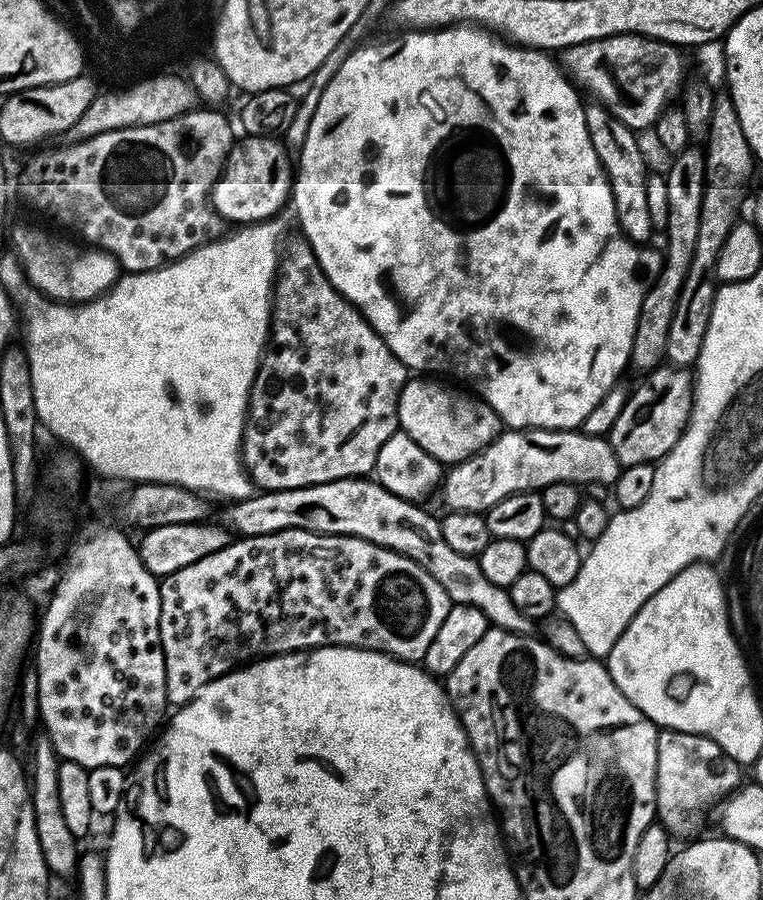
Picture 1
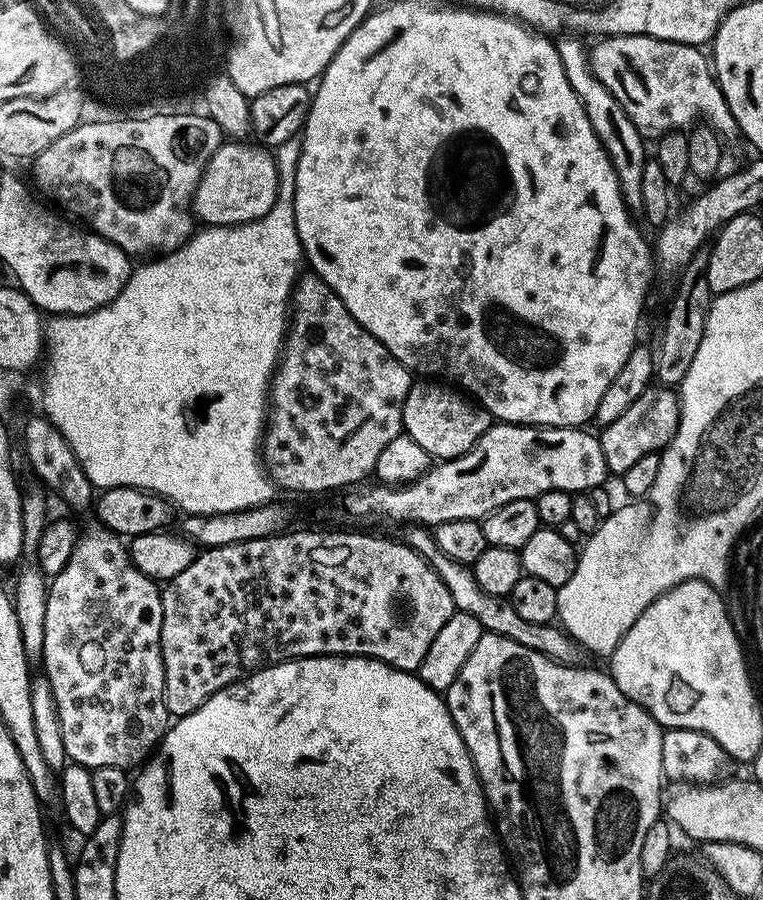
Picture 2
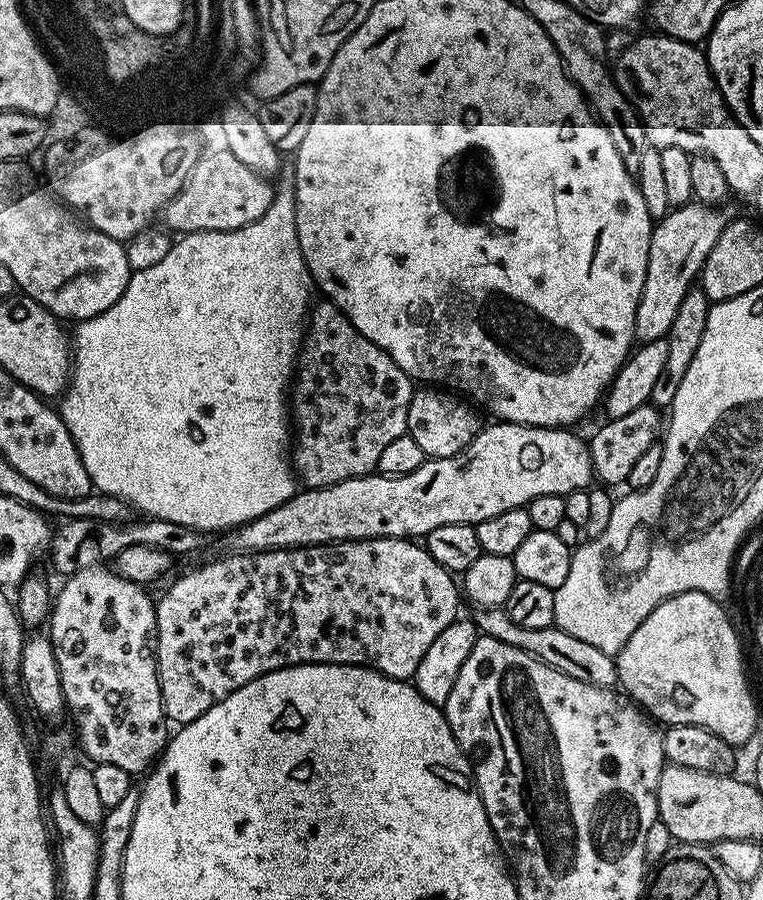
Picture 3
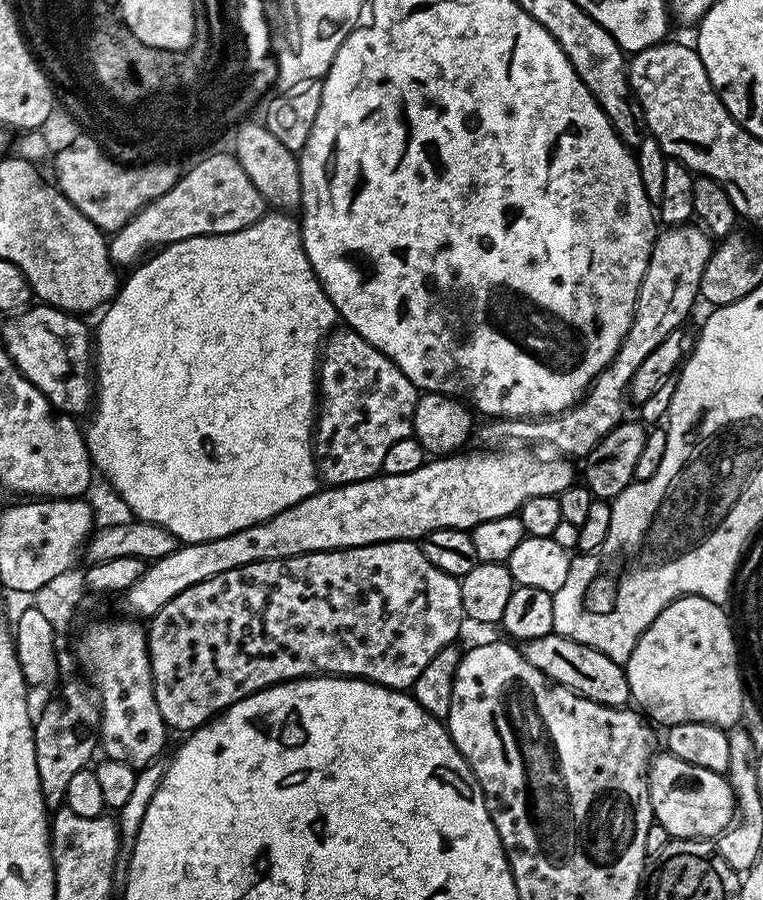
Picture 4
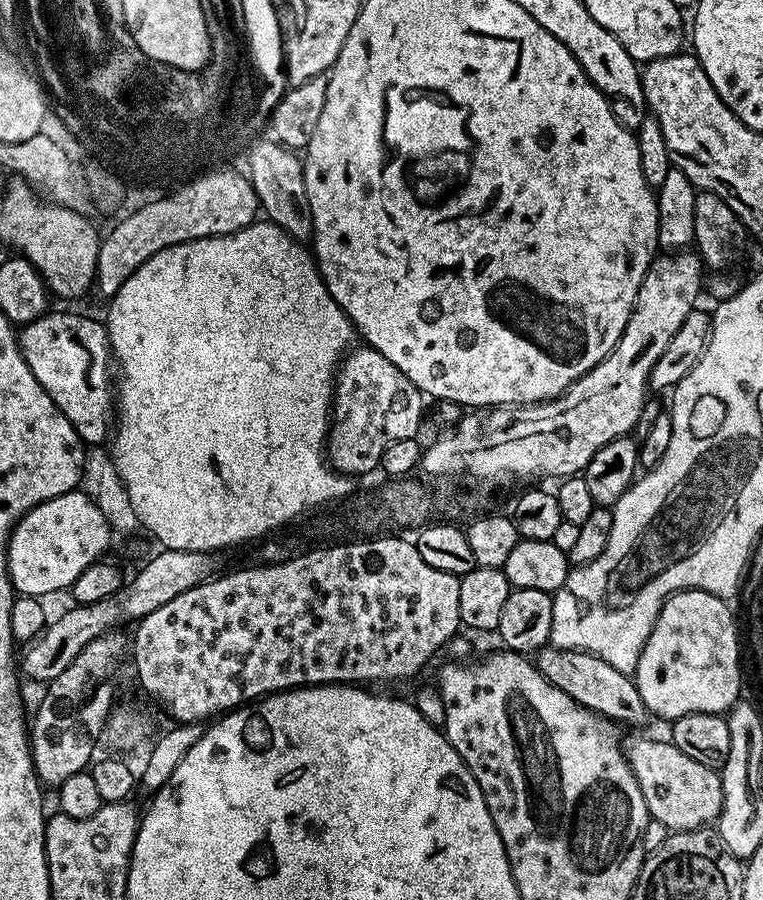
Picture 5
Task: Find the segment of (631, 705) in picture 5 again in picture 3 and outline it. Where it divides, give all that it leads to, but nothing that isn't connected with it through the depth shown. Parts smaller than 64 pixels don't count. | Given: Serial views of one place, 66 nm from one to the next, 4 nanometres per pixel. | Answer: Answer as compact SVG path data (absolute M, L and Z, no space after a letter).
M486 608L475 614L477 616L474 616L474 623L483 635L498 638L498 642L506 642L506 646L518 646L518 650L526 650L526 654L546 662L546 666L554 666L554 670L562 670L562 674L578 678L578 682L590 682L590 686L603 688L612 688L617 683L615 659L598 650L598 646L590 646L590 642L574 638L574 634L566 634L555 626L542 630L526 630L526 626L518 626L518 622L509 618L504 608Z

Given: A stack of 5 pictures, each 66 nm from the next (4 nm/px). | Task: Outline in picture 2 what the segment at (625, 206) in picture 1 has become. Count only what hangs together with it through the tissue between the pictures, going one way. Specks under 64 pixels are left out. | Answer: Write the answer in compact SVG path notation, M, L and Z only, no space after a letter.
M564 34L555 41L558 54L562 58L562 70L566 70L566 82L570 82L570 90L578 94L578 102L582 102L582 110L586 110L586 118L590 118L590 126L610 158L614 166L614 174L618 174L618 186L622 190L624 204L629 212L640 214L642 213L642 170L646 163L646 155L644 156L646 140L640 135L638 126L630 122L618 98L614 98L614 94L610 94L610 90L606 90L606 86L598 82L598 78L592 72L589 49L586 44L584 48L583 43L585 44L585 41L576 34Z

